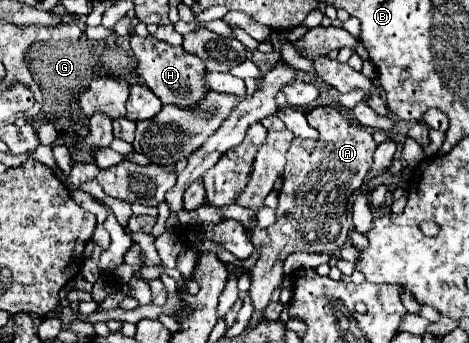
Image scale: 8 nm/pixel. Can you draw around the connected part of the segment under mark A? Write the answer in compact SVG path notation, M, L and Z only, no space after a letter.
M315 107L307 113L307 123L317 129L320 145L313 146L313 139L295 137L287 151L283 185L279 189L277 221L267 229L255 227L251 231L251 243L259 249L259 259L251 269L251 301L255 305L255 315L249 327L255 327L261 321L261 311L271 301L271 293L281 285L283 279L283 261L293 251L311 251L311 253L329 253L335 255L353 231L349 221L347 199L361 189L363 179L373 163L373 151L377 143L371 137L371 131L351 123L343 113L331 107Z

